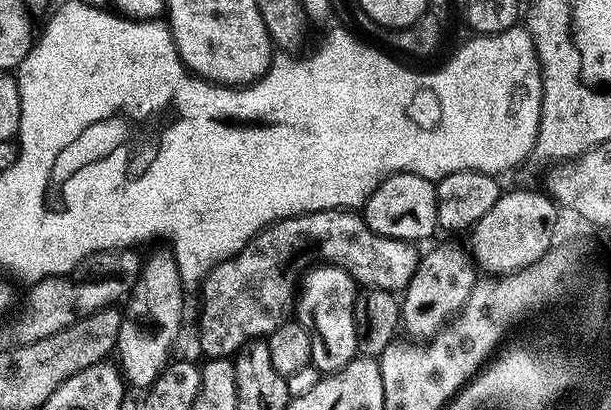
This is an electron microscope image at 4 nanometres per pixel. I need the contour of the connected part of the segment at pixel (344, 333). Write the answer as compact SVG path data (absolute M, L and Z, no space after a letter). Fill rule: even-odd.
M316 266L313 272L305 271L302 276L304 289L300 292L300 315L298 320L309 332L312 343L313 365L320 367L321 373L328 374L341 370L357 359L356 327L354 326L354 306L358 295L358 285L349 272L335 266Z

